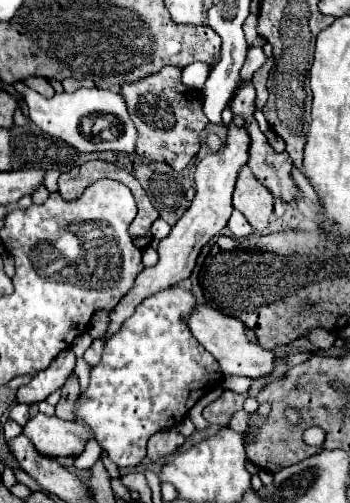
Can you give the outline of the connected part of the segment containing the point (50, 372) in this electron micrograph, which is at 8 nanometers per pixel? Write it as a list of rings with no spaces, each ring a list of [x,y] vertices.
[[[67,349],[57,357],[57,361],[53,361],[53,365],[49,365],[49,369],[37,373],[37,377],[33,377],[27,385],[19,387],[17,401],[47,399],[47,395],[51,395],[53,391],[61,389],[61,385],[65,385],[67,377],[73,373],[73,367],[75,367],[75,353]]]

